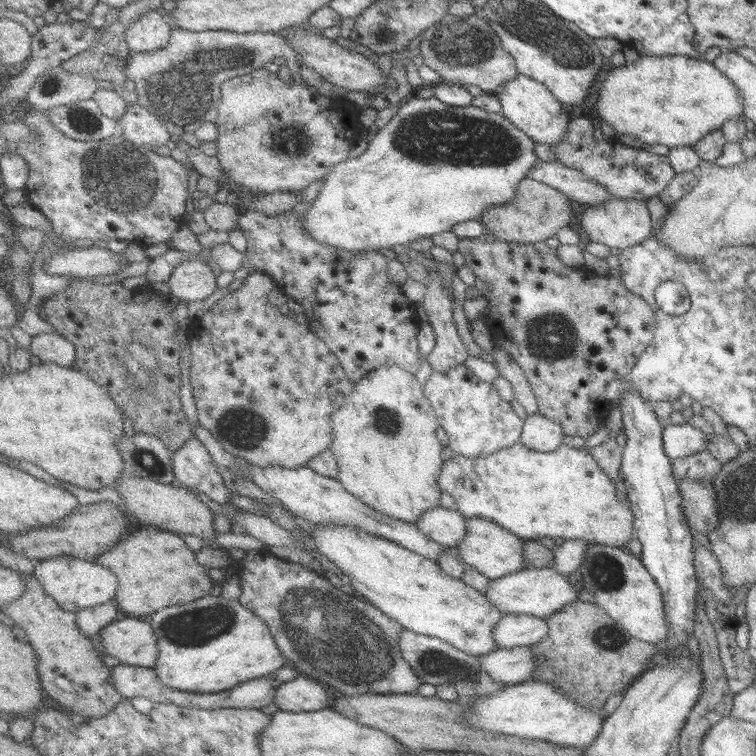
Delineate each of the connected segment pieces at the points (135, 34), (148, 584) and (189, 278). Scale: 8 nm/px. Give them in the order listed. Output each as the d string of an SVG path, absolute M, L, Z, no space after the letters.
M151 10L129 26L126 40L133 53L162 51L169 46L173 30L160 10Z
M140 525L104 553L94 562L111 569L119 577L115 599L124 615L150 617L162 608L206 597L219 585L217 579L209 577L209 568L197 561L197 552L187 547L183 536L157 527Z
M191 259L176 266L168 284L170 292L183 301L205 300L217 290L217 276L207 262Z

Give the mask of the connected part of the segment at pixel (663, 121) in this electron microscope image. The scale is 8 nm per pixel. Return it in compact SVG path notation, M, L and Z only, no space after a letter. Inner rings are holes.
M639 56L619 68L609 68L597 90L597 101L588 116L593 121L605 122L615 134L633 136L645 144L663 144L669 149L681 145L693 145L708 132L718 129L724 120L742 116L741 93L735 85L715 69L711 62L699 61L687 56Z

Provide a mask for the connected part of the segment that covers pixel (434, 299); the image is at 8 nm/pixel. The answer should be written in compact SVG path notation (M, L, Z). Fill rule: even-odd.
M432 258L436 268L428 268L428 273L430 274L430 282L425 284L425 294L422 302L423 308L427 311L429 320L434 326L437 335L437 344L433 349L433 352L426 357L426 360L430 362L430 367L432 372L444 372L447 374L450 370L461 366L467 358L469 358L469 351L459 334L459 329L454 321L454 305L451 302L451 298L447 295L447 291L443 291L445 286L450 286L451 276L454 275L454 270L450 264L446 262L439 262L436 258ZM437 270L437 271L435 271Z

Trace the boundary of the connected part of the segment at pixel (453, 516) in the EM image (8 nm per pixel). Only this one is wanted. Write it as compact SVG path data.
M439 506L423 514L417 526L431 540L447 547L457 547L467 538L467 518L457 509Z

